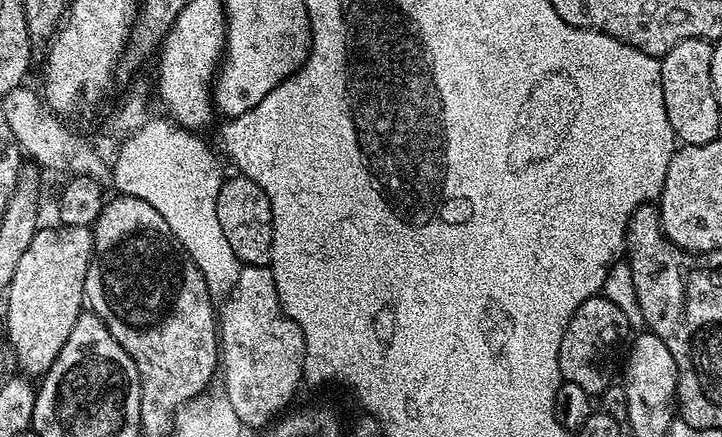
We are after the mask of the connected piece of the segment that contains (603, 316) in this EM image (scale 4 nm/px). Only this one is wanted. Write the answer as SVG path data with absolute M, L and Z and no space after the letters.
M603 294L586 298L578 306L564 331L560 347L561 377L574 382L574 386L582 386L582 390L586 390L589 396L599 397L617 379L618 365L622 360L620 343L624 340L627 328L626 314L622 314L622 310L614 306L614 302L607 300Z

